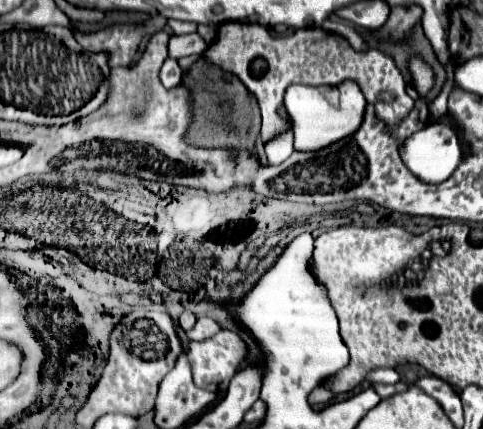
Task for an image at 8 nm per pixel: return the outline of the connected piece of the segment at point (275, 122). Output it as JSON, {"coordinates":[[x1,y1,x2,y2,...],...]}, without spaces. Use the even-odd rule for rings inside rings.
{"coordinates":[[229,21,219,27,217,41,209,45,205,57,211,63,219,65,221,69,235,73,243,81,243,85,257,97,263,115,263,127,261,127,263,135,265,133,275,135,287,127,285,117,277,113,277,109,283,105,283,93,291,83,339,85,345,79,357,81,365,99,373,103,377,117,383,119,389,127,395,127,413,107,413,99,405,93,407,83,391,57,383,55,377,49,369,49,367,53,357,53,347,43,345,37,335,33,325,33,323,29,297,29,293,35,287,37,271,37,267,27,259,23],[279,41,283,41,283,59,281,59],[381,93,389,93,393,95,393,99,383,101]]}

